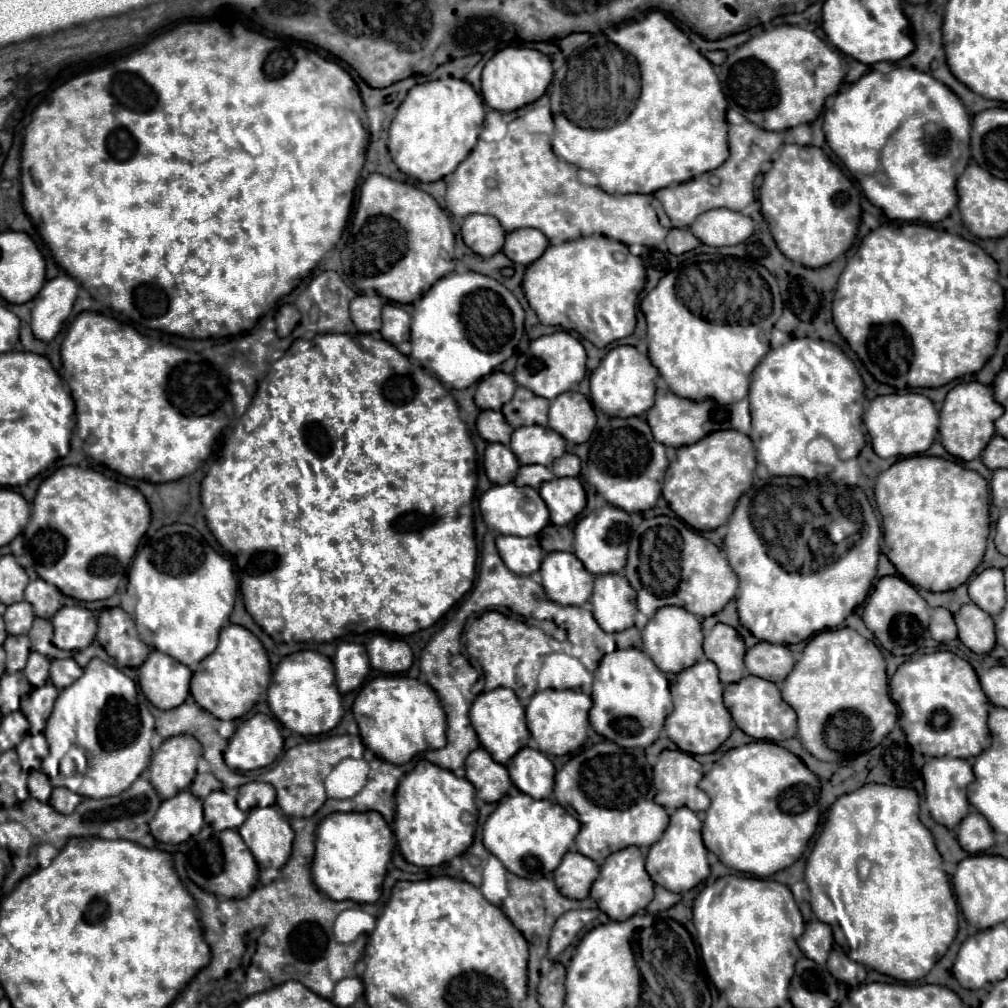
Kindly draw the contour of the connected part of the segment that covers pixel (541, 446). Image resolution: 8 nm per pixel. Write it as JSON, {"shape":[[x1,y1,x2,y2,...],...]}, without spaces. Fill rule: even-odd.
{"shape":[[521,426,513,432,509,448,521,464,551,466,555,458,565,454,565,438,545,426]]}

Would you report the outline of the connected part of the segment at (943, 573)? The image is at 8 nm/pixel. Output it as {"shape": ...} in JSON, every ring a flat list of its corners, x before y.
{"shape":[[935,456,903,458,879,474,875,484,875,500,883,516,883,536,889,546,887,556,909,584,931,592,947,592,961,586,979,566,987,548,989,508,987,482,977,472]]}

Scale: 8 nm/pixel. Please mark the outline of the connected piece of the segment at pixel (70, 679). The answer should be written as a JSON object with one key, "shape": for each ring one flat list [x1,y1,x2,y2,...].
{"shape":[[73,658,51,660,51,682,59,690,63,690,65,686,73,684,81,674,83,674,83,668]]}

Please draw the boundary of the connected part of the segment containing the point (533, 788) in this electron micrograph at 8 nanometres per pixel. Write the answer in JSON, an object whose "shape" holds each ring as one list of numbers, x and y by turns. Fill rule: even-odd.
{"shape":[[523,748,519,750,511,762,507,764,509,776,513,784,533,796,533,798,549,798,553,792,553,776,555,776,555,766,551,760,533,748]]}

